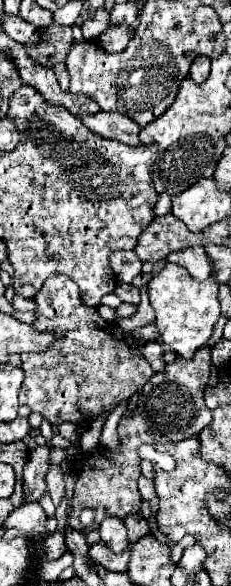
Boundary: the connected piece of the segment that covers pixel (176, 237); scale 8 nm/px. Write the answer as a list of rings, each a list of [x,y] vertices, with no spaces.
[[[168,213],[162,217],[154,217],[154,221],[138,237],[138,245],[134,251],[140,261],[156,263],[172,251],[202,245],[202,239],[206,239],[206,235],[210,235],[210,227],[206,227],[206,231],[192,233],[178,217]]]

